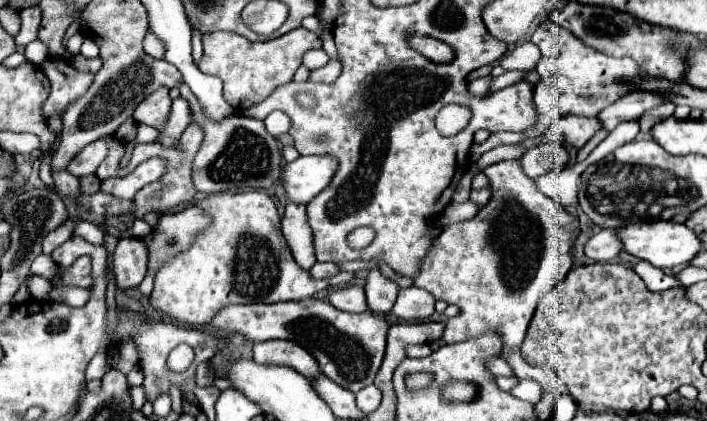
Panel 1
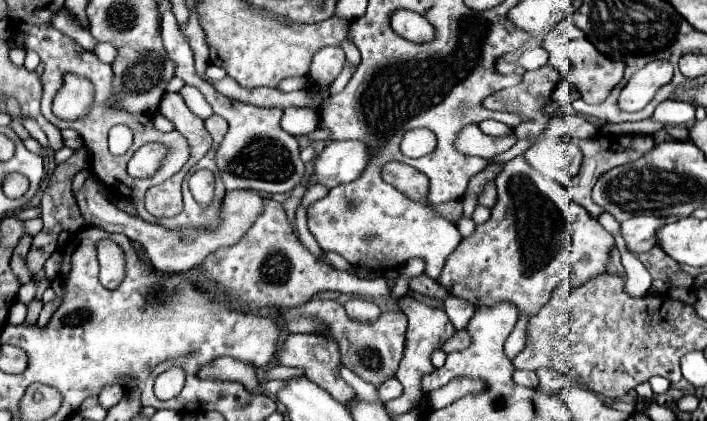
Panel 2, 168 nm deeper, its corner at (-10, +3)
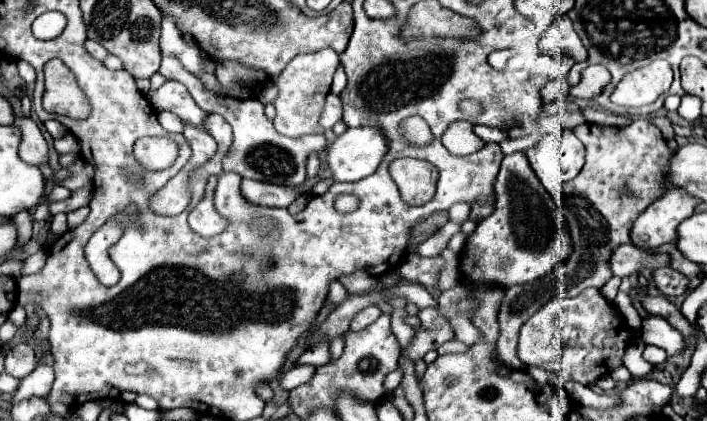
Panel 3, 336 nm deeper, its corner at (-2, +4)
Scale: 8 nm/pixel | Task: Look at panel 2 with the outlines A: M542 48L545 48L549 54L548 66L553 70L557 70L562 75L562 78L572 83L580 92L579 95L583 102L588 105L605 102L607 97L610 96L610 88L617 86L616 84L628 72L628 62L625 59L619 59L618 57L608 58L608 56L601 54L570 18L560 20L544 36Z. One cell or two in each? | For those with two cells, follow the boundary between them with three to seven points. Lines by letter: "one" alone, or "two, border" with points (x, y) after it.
A: one

